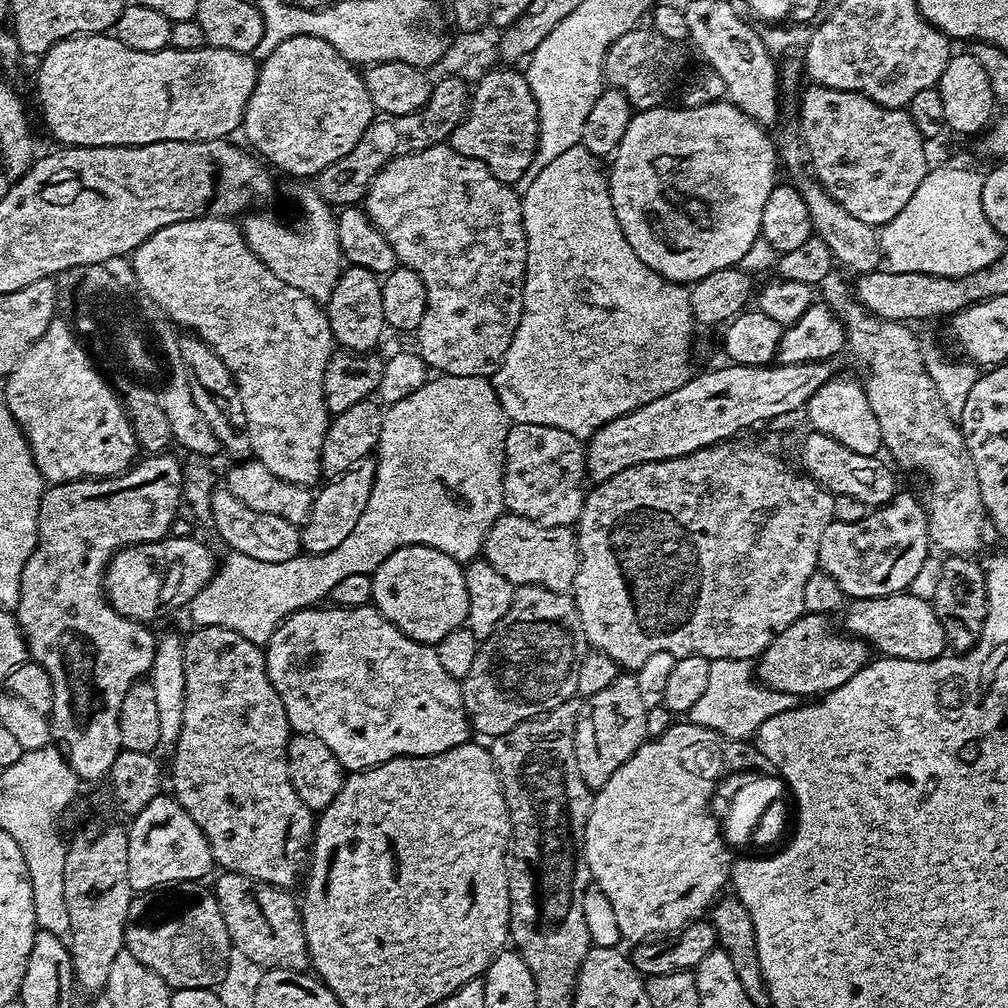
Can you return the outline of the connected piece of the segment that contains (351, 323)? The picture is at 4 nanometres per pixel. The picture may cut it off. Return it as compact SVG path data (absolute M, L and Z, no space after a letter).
M348 266L341 271L340 281L334 286L326 305L328 325L332 331L333 341L341 349L350 352L368 354L386 332L384 315L382 314L381 277L370 270Z

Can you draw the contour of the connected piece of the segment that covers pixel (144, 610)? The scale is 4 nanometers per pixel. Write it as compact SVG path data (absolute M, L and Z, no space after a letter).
M195 535L186 538L168 536L163 542L155 540L121 548L104 567L104 596L108 599L108 605L127 620L136 620L145 626L151 625L151 620L156 620L175 608L183 609L192 601L194 594L198 594L208 584L218 568L217 557L215 560L211 550L198 539Z

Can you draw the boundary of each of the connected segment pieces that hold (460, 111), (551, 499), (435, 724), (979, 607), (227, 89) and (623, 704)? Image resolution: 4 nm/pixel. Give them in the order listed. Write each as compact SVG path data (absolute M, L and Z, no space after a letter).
M441 75L434 84L434 95L428 105L414 114L386 114L373 116L370 126L358 138L358 143L342 154L338 162L330 162L314 178L314 191L333 209L339 210L356 206L363 201L372 179L394 158L405 156L407 152L426 150L435 144L443 144L455 133L456 128L468 113L470 84L456 76Z
M513 423L504 434L504 507L513 516L530 518L542 526L551 528L566 528L575 525L579 521L580 513L584 510L585 489L580 489L586 481L586 448L581 437L570 434L566 430L558 430L554 426L542 426L541 424Z
M327 607L295 612L266 645L268 677L282 698L289 725L297 733L326 742L348 770L372 768L395 756L433 756L469 743L470 721L464 711L461 681L446 674L433 645L420 644L402 634L375 607Z
M945 555L940 566L938 587L934 589L930 601L938 620L942 622L949 647L958 654L963 654L973 647L988 612L986 572L974 561L976 560L972 556Z
M81 34L81 35L79 35L79 36L70 36L70 37L68 37L68 38L66 38L66 39L65 39L65 40L59 40L59 41L58 41L58 42L57 42L57 43L56 43L56 44L55 44L55 45L54 45L54 46L50 46L50 47L49 47L49 48L48 48L48 50L47 50L47 52L45 52L45 53L44 53L44 55L43 55L43 56L41 56L41 57L39 57L39 60L38 60L38 64L40 64L40 69L38 69L38 70L37 70L37 72L36 72L36 96L37 96L37 98L38 98L38 99L40 99L40 112L41 112L41 114L42 114L42 115L44 115L44 124L45 124L45 126L46 126L46 127L48 127L48 132L49 132L49 134L50 134L50 135L52 135L52 136L53 136L53 138L54 138L54 139L56 139L56 140L57 140L57 141L56 141L56 142L55 142L55 143L56 143L56 144L57 144L57 145L60 145L60 146L67 146L67 147L69 147L69 148L137 148L137 147L138 147L138 146L139 146L139 144L153 144L153 143L154 143L154 142L166 142L166 141L167 141L167 140L223 140L223 139L225 139L225 138L228 138L228 137L231 137L231 135L230 135L230 134L231 134L231 132L232 132L232 131L234 131L234 130L235 130L235 128L236 128L236 131L237 131L237 129L239 129L239 128L240 128L240 127L241 127L241 125L243 125L243 123L244 123L244 111L245 111L245 110L246 110L246 106L247 106L247 105L248 105L248 99L249 99L249 98L250 98L250 94L251 94L251 93L252 93L252 91L253 91L253 90L254 90L254 86L255 86L255 85L256 85L256 73L257 73L257 71L258 71L258 64L257 64L257 61L256 61L256 60L254 60L254 59L253 59L253 58L252 58L252 56L251 56L251 55L248 55L248 54L245 54L245 53L243 53L243 52L235 52L235 51L234 51L234 50L222 50L222 49L221 49L221 48L209 48L209 47L207 47L207 46L205 46L205 47L203 47L203 48L199 48L199 49L198 49L198 50L182 50L182 51L181 51L181 52L179 52L179 51L178 51L178 49L177 49L177 48L173 48L173 47L171 47L171 46L169 46L169 47L167 47L167 48L163 48L163 49L162 49L162 50L158 50L158 51L157 51L157 52L143 52L143 51L142 51L142 50L130 50L130 46L126 46L126 45L125 45L125 44L124 44L124 43L122 43L122 42L121 42L121 40L118 40L118 39L116 39L116 37L115 37L115 35L112 35L112 34Z
M632 674L617 675L606 690L598 690L598 694L581 703L574 734L574 758L578 758L578 774L582 774L582 782L586 782L588 788L598 790L606 786L606 782L614 778L614 770L621 768L646 743L648 710Z

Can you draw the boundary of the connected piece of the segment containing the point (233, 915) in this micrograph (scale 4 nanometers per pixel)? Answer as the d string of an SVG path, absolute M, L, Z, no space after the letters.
M237 872L219 873L214 891L218 910L222 910L222 922L226 922L226 934L230 934L235 955L245 956L252 964L264 964L274 968L289 968L295 972L309 967L308 943L304 923L300 921L301 909L284 890L261 886Z

